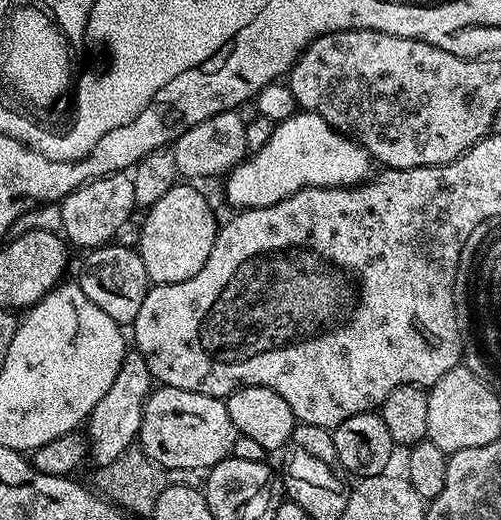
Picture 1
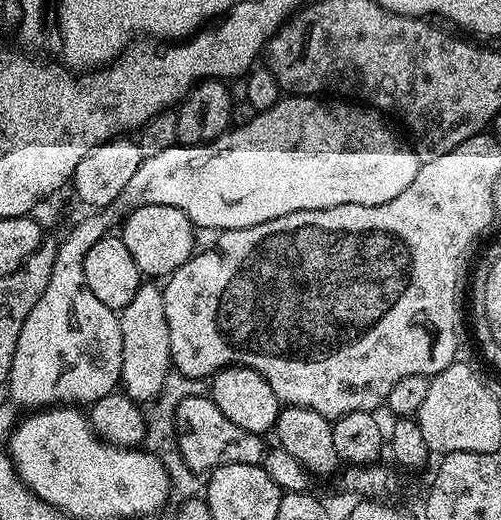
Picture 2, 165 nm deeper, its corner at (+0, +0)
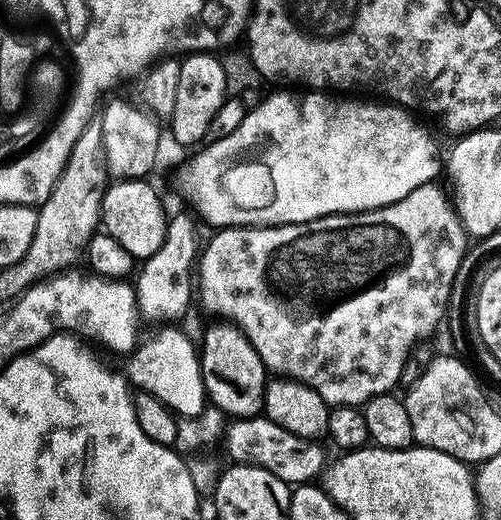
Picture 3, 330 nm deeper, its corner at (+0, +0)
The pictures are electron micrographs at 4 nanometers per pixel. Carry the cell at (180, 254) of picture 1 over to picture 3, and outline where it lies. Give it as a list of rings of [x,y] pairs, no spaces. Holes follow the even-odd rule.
[[[147,179],[116,180],[109,183],[102,198],[100,222],[103,231],[114,242],[120,243],[132,256],[133,261],[143,262],[158,254],[158,246],[166,238],[169,217],[164,216],[164,204],[160,196],[148,185]]]

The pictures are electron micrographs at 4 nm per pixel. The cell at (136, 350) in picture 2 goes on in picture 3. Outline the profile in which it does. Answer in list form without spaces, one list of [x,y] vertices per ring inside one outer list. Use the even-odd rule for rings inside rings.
[[[187,211],[185,212],[178,213],[176,217],[173,215],[169,219],[166,238],[162,246],[158,246],[158,254],[143,261],[135,273],[136,310],[141,321],[149,320],[152,324],[165,323],[164,325],[169,322],[180,322],[176,320],[182,319],[187,314],[188,303],[191,300],[193,303],[194,269],[198,264],[197,221]]]

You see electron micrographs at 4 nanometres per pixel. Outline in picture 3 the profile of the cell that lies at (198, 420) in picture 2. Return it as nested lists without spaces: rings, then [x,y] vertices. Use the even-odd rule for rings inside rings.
[[[263,414],[233,419],[225,427],[223,444],[232,464],[249,464],[262,470],[270,470],[274,478],[282,478],[282,482],[289,486],[315,481],[326,466],[324,452],[316,440],[307,440],[298,434],[290,434],[290,430],[278,426],[278,422],[269,420]]]

